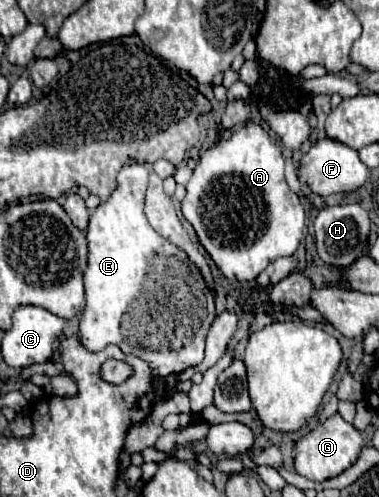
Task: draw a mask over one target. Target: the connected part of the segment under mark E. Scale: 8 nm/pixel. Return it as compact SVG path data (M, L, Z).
M133 163L119 171L117 189L89 217L87 227L87 269L85 269L85 309L79 323L81 343L89 351L99 351L109 343L119 345L125 353L143 355L159 373L189 369L205 357L205 335L215 319L215 295L205 283L199 267L183 249L161 237L145 217L145 191L149 185L151 165Z

